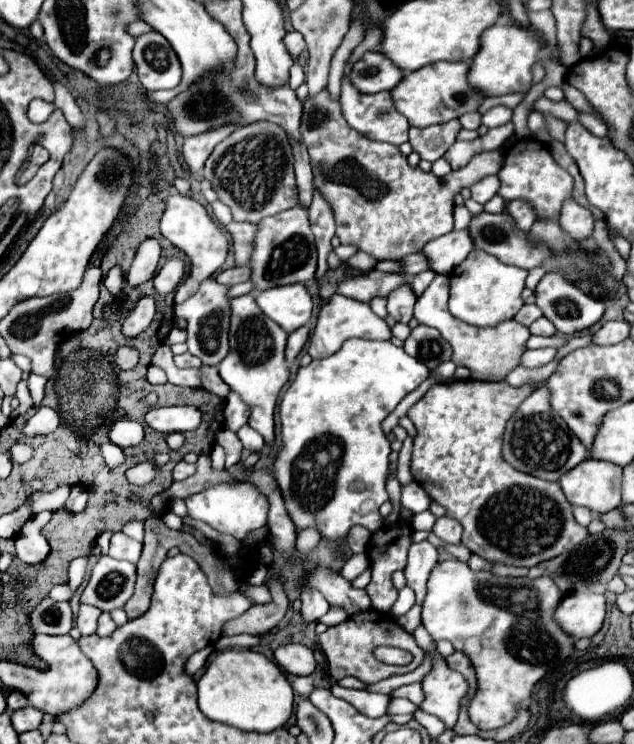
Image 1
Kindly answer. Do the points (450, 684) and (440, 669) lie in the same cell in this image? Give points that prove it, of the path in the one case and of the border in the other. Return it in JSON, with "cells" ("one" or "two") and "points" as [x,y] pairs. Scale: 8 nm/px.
{"cells":"one","points":[[446,684]]}

